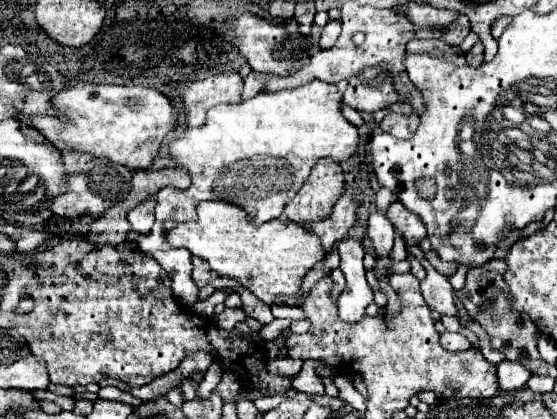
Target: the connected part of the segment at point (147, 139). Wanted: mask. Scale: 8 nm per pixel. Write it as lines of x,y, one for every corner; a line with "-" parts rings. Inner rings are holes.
92,82
70,84
52,98
52,104
68,116
68,122
52,116
18,116
36,126
58,150
72,150
106,158
130,170
148,170
168,132
178,126
178,112
158,90
142,86
106,86

